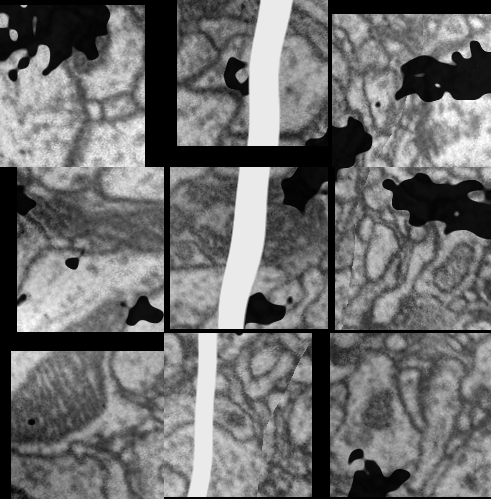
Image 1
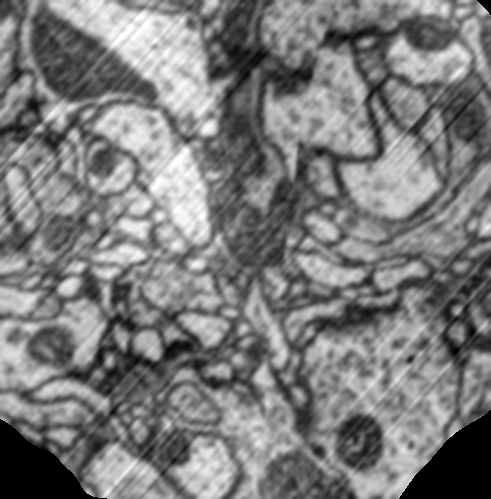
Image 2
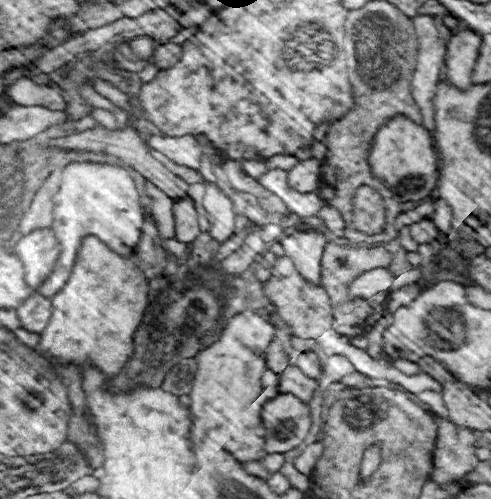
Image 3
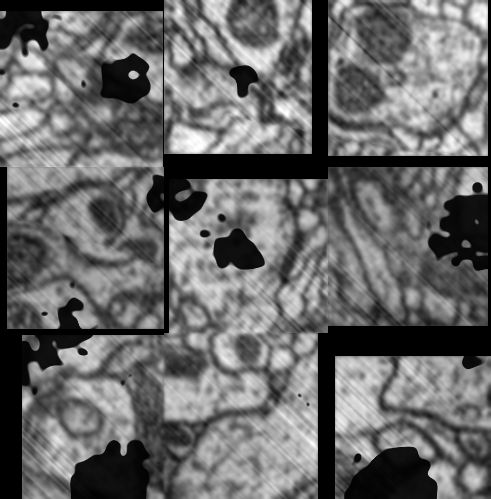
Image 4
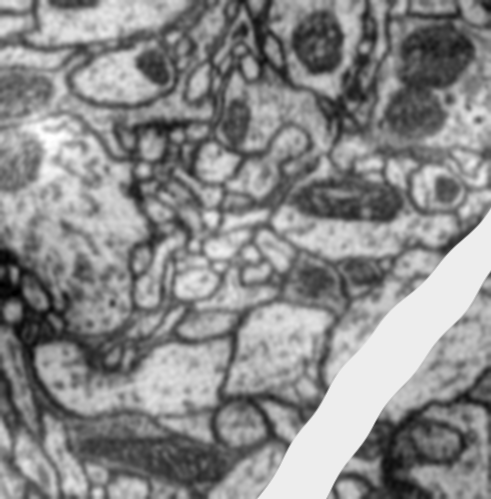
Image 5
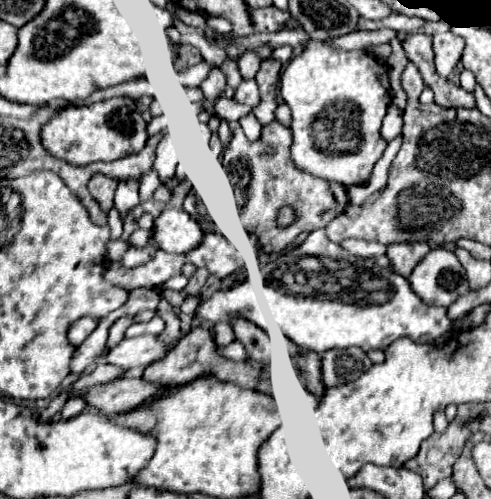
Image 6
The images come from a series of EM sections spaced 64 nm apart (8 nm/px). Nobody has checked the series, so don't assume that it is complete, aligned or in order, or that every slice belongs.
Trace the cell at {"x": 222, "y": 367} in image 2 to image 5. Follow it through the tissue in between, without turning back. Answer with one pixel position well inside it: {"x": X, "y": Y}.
{"x": 197, "y": 133}

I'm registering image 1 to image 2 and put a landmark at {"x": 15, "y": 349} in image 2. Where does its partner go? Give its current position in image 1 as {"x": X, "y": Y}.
{"x": 372, "y": 437}

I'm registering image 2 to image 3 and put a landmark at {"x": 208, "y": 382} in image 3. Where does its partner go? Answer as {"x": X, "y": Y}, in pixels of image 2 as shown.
{"x": 192, "y": 172}

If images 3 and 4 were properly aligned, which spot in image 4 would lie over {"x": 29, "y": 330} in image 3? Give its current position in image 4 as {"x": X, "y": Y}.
{"x": 487, "y": 445}

